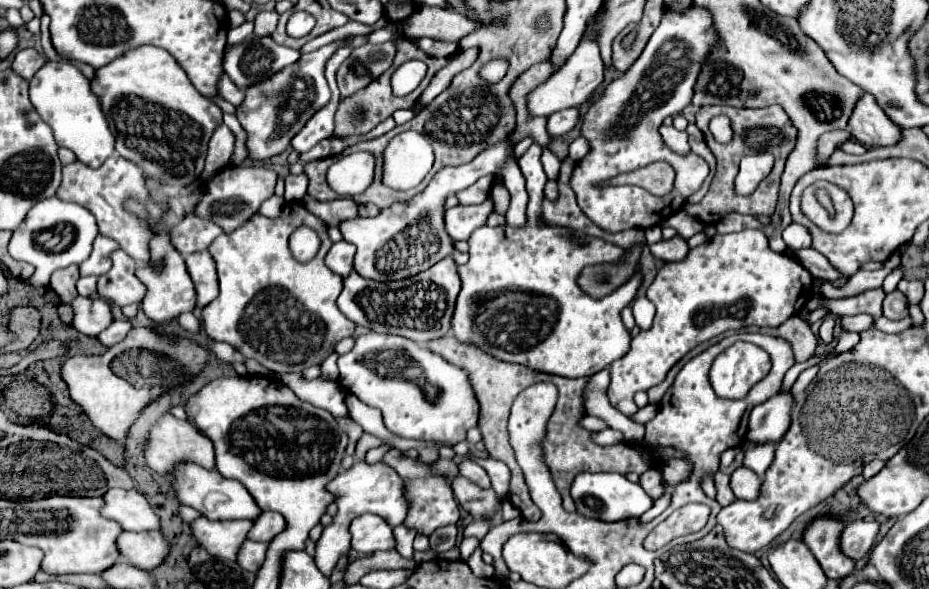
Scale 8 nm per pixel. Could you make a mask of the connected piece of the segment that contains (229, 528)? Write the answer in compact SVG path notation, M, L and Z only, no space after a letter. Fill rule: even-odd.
M198 517L190 521L188 527L196 543L210 555L234 561L238 553L238 543L246 539L246 531L250 529L250 521L246 519L208 521L206 517Z

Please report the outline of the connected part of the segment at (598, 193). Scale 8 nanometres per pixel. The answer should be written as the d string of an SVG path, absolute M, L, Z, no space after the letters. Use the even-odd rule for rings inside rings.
M690 7L684 13L666 13L658 29L652 33L644 53L624 75L608 83L600 99L588 107L580 125L580 133L588 141L590 153L576 163L570 177L570 187L578 197L580 209L602 229L612 233L634 227L648 229L680 211L686 199L698 191L706 179L706 161L694 153L686 157L676 155L664 145L658 129L666 117L678 115L690 103L694 95L694 79L698 77L702 59L706 59L706 51L710 51L712 45L714 29L708 11ZM652 161L666 161L676 171L674 189L664 197L654 197L646 189L636 191L635 185L604 189L594 187L598 181L636 171Z

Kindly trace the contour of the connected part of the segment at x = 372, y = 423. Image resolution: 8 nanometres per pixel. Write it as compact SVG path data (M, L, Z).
M348 393L348 395L344 397L344 403L346 403L348 411L350 411L350 417L352 417L360 427L364 427L366 433L376 435L378 439L382 439L384 443L388 443L388 445L392 445L392 447L396 447L396 449L400 449L400 451L420 449L420 447L424 446L447 446L439 442L410 441L410 439L402 439L402 437L390 433L390 431L384 427L384 423L382 423L382 413L380 413L378 409L374 409L374 407L364 405L364 403L362 403L358 397L354 397L352 393Z

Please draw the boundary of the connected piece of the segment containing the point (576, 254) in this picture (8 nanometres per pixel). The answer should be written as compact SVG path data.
M534 143L520 159L518 167L526 177L526 191L530 195L528 211L526 211L526 225L522 227L478 227L470 239L470 261L458 267L462 279L462 291L456 301L456 311L452 317L452 335L458 341L470 341L482 347L486 353L526 365L536 371L578 379L578 377L592 377L594 373L606 369L612 361L624 357L630 349L630 331L624 327L620 319L620 311L632 303L636 291L640 287L640 275L634 275L628 283L618 287L612 295L594 301L586 293L580 291L576 285L576 277L585 266L602 263L614 263L624 255L624 249L602 241L598 237L590 237L582 231L562 227L562 225L548 225L542 221L542 199L544 199L544 183L546 173L540 163L540 145Z

